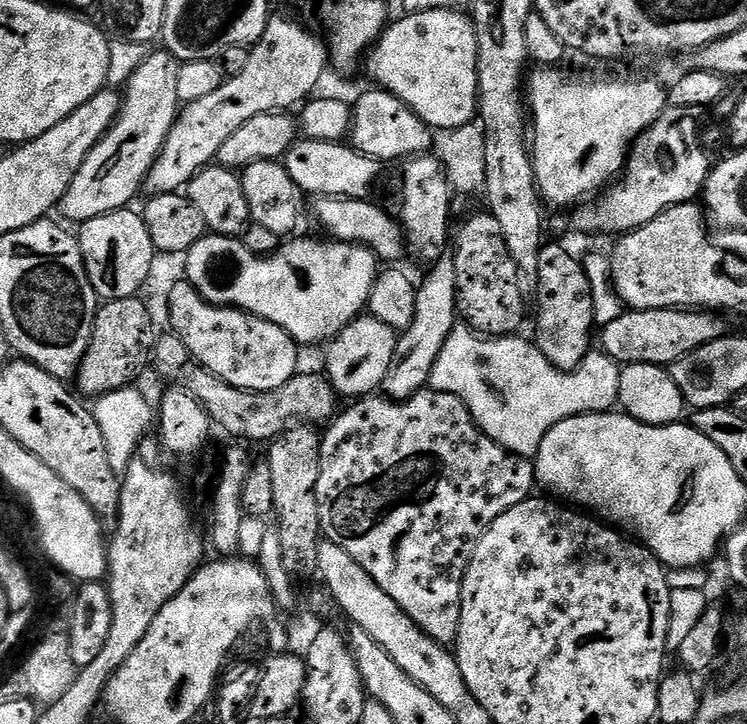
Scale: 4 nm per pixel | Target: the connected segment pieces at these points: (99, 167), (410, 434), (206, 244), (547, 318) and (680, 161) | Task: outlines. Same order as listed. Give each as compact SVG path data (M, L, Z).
M167 50L159 51L145 57L129 77L115 122L92 147L90 154L86 154L78 174L74 174L74 182L70 182L58 205L59 211L64 211L65 221L73 220L73 225L79 226L90 218L127 209L131 205L128 203L136 195L141 195L150 166L154 166L176 117L182 111L178 98L181 61Z
M426 387L422 391L416 392L405 400L389 400L383 394L373 394L360 399L352 404L348 409L341 411L323 429L320 441L320 457L322 458L322 474L318 474L318 514L320 515L320 531L330 542L342 546L409 618L418 625L422 631L430 638L445 646L451 645L458 634L458 622L460 621L460 603L462 602L462 582L466 578L466 570L470 566L470 558L474 558L474 550L486 534L486 530L506 510L518 506L523 500L529 499L533 495L532 488L537 487L536 466L527 456L515 456L513 452L508 452L494 438L490 438L476 425L470 410L459 398L449 392L439 392L433 388Z
M206 234L186 254L186 279L208 304L238 308L274 322L297 345L323 345L367 309L378 261L369 248L360 244L342 244L328 238L296 239L281 243L269 256L255 256L243 239Z
M545 243L544 249L538 254L538 282L534 299L536 347L558 370L572 372L593 351L594 329L597 327L596 303L583 263L575 260L560 244Z
M665 107L662 115L637 138L622 176L624 184L617 183L601 191L595 198L573 207L570 212L573 226L580 232L601 232L604 236L615 237L641 228L646 222L658 218L658 214L670 206L695 201L703 193L704 183L708 181L708 174L714 167L713 161L708 161L700 145L700 116L701 113L695 108Z

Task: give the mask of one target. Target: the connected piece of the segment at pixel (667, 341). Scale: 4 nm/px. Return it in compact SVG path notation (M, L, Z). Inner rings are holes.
M691 308L662 310L625 310L614 322L603 325L598 332L599 351L605 352L621 366L659 364L670 366L678 358L686 358L694 350L729 335L730 328L723 315Z

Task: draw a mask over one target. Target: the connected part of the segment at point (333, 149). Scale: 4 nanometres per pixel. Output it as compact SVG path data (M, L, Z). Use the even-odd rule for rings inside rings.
M307 138L297 139L282 158L284 169L290 174L293 182L300 187L301 193L322 196L341 196L355 200L367 200L373 194L376 175L381 165L374 158L363 156L355 148L344 142L322 142Z

